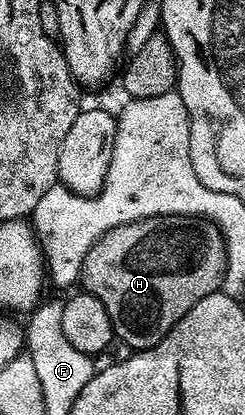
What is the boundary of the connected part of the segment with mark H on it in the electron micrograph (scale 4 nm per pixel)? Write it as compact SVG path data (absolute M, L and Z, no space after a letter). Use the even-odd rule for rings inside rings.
M175 213L174 215L158 215L143 217L132 223L119 225L106 231L90 247L86 259L80 268L79 284L83 292L94 295L102 307L106 307L106 315L110 315L113 334L129 345L129 350L149 349L160 342L198 303L198 299L206 299L206 295L217 292L226 278L228 268L228 247L220 226L211 219L200 215Z

